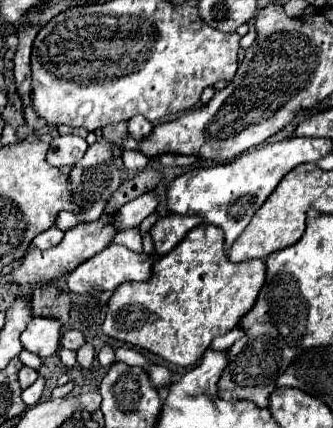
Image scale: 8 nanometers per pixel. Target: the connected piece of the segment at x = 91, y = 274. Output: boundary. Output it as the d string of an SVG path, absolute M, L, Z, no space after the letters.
M108 245L104 251L98 255L90 257L88 261L80 263L68 277L68 287L74 293L86 295L86 289L96 289L96 291L114 291L118 285L126 281L148 281L152 275L152 263L154 263L156 253L134 253L124 245Z

